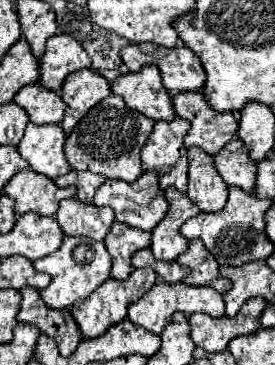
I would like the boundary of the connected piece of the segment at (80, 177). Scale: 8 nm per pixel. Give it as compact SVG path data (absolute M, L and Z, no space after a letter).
M71 170L67 172L65 176L59 176L55 180L55 184L59 188L65 188L65 186L75 186L77 188L77 198L85 204L91 204L93 202L93 194L95 190L105 182L103 176L99 174L93 174L93 172L77 172L77 170Z

